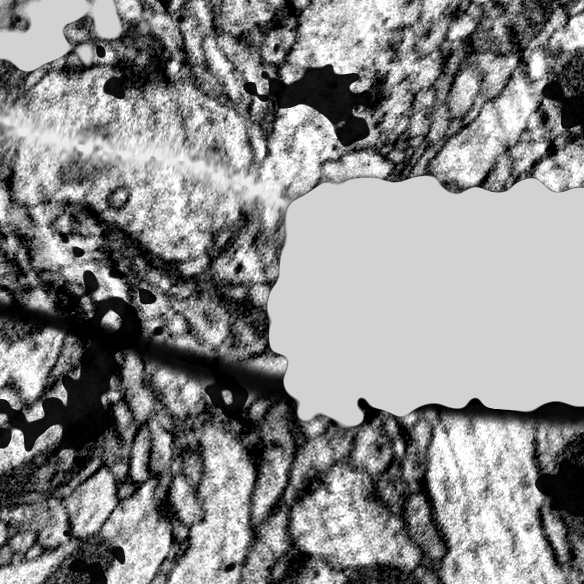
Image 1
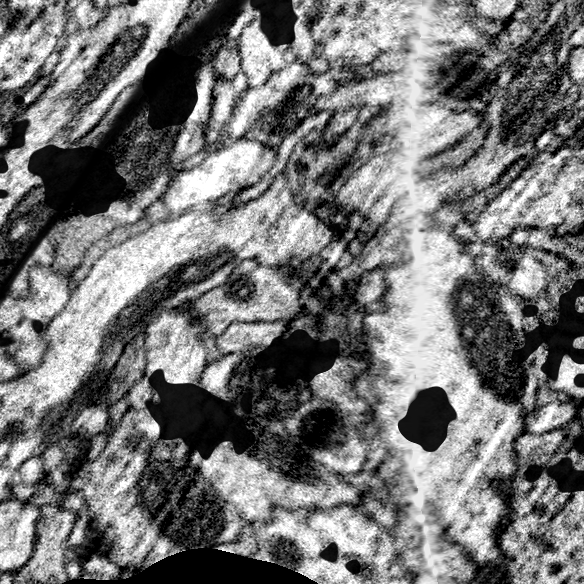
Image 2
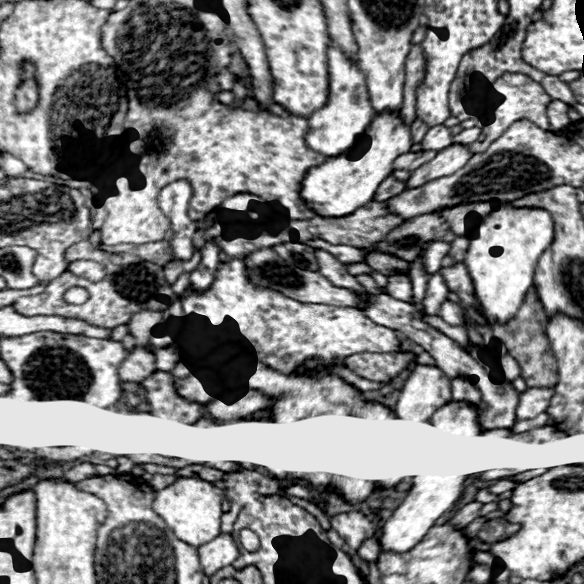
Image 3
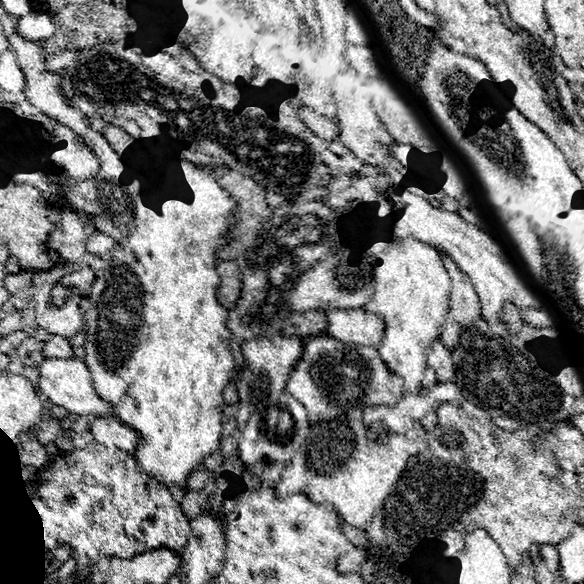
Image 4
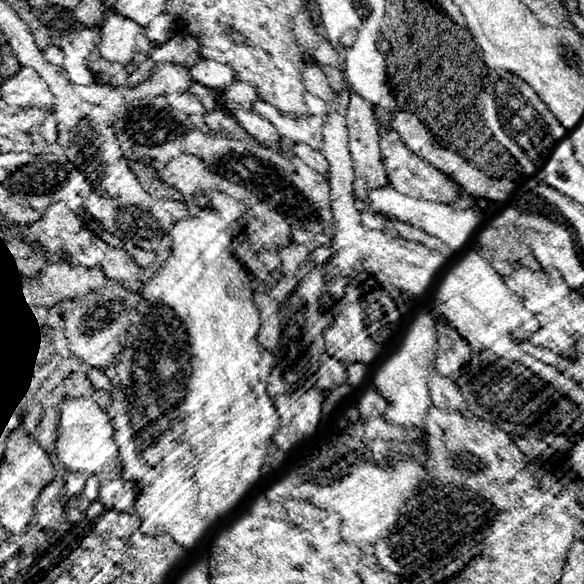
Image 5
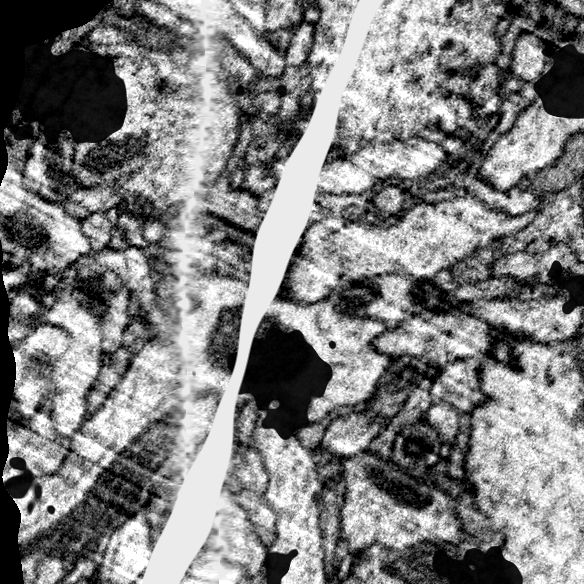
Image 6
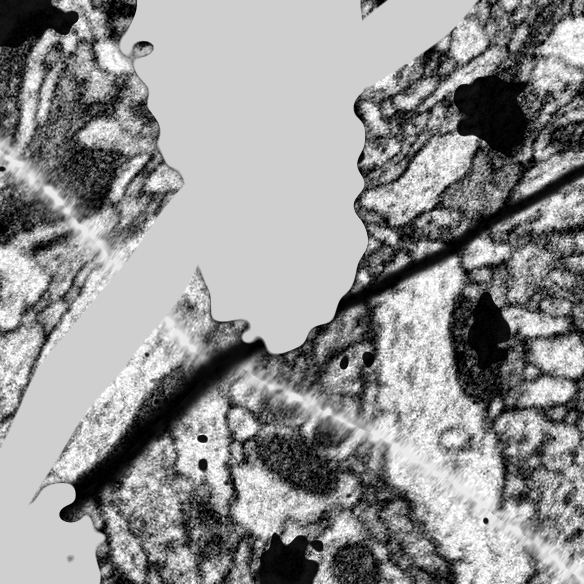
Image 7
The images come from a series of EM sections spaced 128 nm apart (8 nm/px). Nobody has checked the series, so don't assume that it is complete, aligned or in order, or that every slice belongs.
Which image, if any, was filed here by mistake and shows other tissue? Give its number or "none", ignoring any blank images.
3

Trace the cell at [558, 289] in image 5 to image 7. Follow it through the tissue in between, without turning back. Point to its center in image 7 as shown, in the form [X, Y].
[0, 367]

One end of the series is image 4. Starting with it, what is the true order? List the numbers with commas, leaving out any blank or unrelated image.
4, 5, 2, 7, 6, 1

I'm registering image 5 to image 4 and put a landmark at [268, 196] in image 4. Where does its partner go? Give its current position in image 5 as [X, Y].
[297, 233]

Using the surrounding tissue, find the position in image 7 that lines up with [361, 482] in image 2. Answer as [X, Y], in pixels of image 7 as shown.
[355, 470]

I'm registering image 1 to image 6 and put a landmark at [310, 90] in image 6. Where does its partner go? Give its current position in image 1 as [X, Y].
[270, 114]

